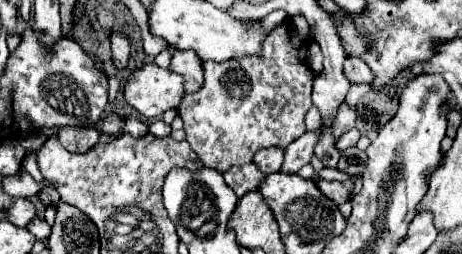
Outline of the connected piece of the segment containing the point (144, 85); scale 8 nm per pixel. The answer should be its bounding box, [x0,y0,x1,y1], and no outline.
[123,63,185,119]

